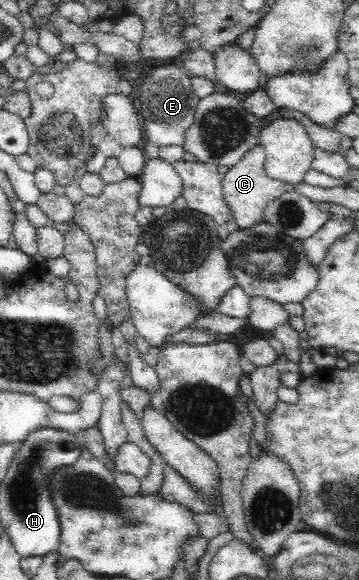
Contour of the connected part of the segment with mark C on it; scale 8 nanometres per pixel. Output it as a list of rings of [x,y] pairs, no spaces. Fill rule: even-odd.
[[[257,144],[251,147],[239,162],[222,170],[223,197],[241,230],[250,229],[253,225],[264,225],[263,210],[269,202],[286,192],[284,182],[273,180],[264,172],[264,156],[264,146]]]

